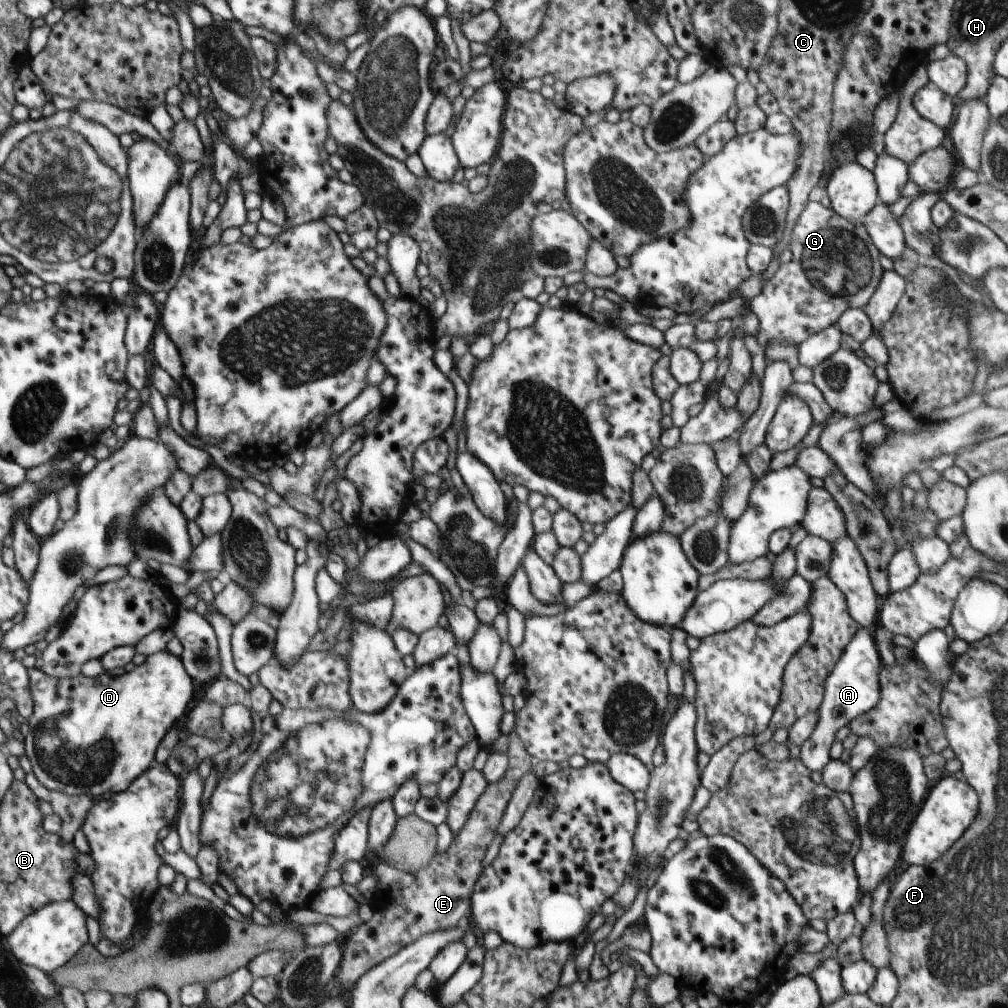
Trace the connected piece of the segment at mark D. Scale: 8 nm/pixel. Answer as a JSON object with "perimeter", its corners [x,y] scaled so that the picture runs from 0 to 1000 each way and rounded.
{"perimeter":[[[165,645],[145,651],[143,659],[135,661],[133,665],[125,667],[121,669],[121,671],[110,671],[104,666],[96,673],[85,673],[85,671],[81,671],[81,669],[73,673],[52,673],[36,663],[28,664],[28,669],[34,706],[32,706],[30,713],[27,714],[30,718],[30,731],[27,731],[24,735],[25,750],[28,751],[28,754],[32,758],[35,773],[43,780],[46,780],[48,784],[58,784],[58,786],[65,786],[66,788],[89,788],[91,791],[100,791],[101,788],[105,788],[105,786],[120,787],[123,784],[128,784],[128,781],[136,775],[141,769],[141,766],[145,767],[145,764],[149,763],[149,758],[151,758],[151,754],[153,754],[153,748],[156,748],[160,737],[167,730],[167,726],[173,722],[173,718],[187,706],[188,696],[190,696],[190,692],[192,692],[192,677],[190,677],[190,673],[183,664],[181,655]]]}

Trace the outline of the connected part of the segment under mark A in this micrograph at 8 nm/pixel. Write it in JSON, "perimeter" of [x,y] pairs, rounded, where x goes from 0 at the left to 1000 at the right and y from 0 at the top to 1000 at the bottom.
{"perimeter":[[[852,621],[851,627],[829,657],[827,664],[817,677],[817,689],[812,706],[812,718],[806,729],[794,740],[794,754],[800,763],[814,766],[824,756],[823,742],[828,736],[830,724],[841,721],[851,710],[865,704],[873,693],[873,665],[877,661],[869,645],[867,628],[861,623]]]}

